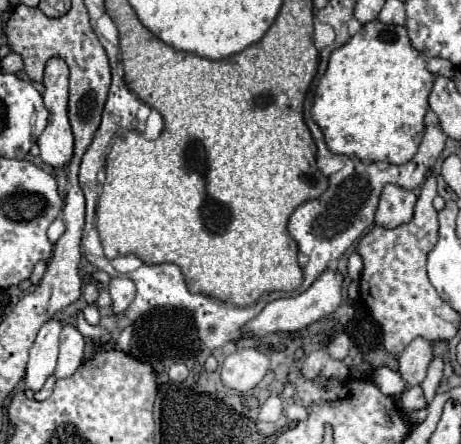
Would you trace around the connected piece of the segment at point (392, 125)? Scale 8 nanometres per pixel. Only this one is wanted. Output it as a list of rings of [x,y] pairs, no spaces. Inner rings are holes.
[[[379,20],[363,24],[363,28],[341,48],[333,50],[327,72],[317,84],[311,118],[323,130],[327,148],[335,154],[345,154],[359,160],[385,160],[389,164],[409,162],[423,138],[423,118],[429,110],[427,98],[431,94],[435,76],[427,70],[427,58],[411,46],[405,26],[389,26]]]

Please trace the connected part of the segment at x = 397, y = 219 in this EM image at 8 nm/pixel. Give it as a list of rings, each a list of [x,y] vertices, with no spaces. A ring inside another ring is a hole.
[[[387,184],[383,188],[377,212],[375,212],[375,226],[395,228],[403,222],[411,222],[415,212],[417,196],[411,190]]]

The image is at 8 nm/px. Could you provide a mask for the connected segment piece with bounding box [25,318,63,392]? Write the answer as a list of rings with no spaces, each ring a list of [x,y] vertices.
[[[51,318],[51,320],[47,320],[41,326],[41,330],[39,330],[39,334],[35,338],[35,344],[33,344],[31,354],[29,354],[27,374],[25,374],[25,386],[31,388],[33,392],[37,392],[39,388],[43,388],[45,380],[55,370],[61,328],[63,328],[61,320]]]

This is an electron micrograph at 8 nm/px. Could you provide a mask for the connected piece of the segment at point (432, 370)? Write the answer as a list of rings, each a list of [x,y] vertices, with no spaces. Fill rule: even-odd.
[[[437,356],[437,358],[429,364],[427,376],[425,376],[425,380],[421,382],[421,388],[423,388],[423,392],[425,392],[427,402],[431,402],[431,400],[435,398],[435,394],[437,394],[437,388],[439,388],[441,380],[443,380],[443,368],[445,368],[443,356]]]

